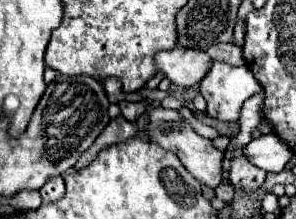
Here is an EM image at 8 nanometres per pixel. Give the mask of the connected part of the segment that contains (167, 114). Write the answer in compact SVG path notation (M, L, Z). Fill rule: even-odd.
M148 108L148 116L150 116L150 142L160 144L162 148L174 152L182 164L186 166L186 170L200 182L206 184L210 188L216 188L222 182L222 160L224 160L224 152L218 150L212 140L202 138L200 134L196 134L188 124L184 124L184 120L180 118L180 114L176 110L166 110L166 108Z

